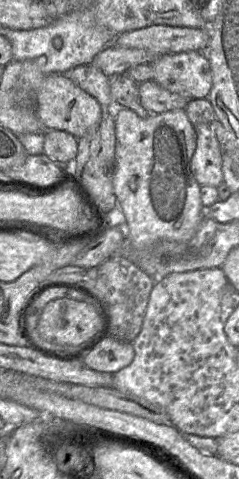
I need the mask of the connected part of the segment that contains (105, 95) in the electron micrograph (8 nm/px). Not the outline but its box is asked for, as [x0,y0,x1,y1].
[66,64,123,122]

